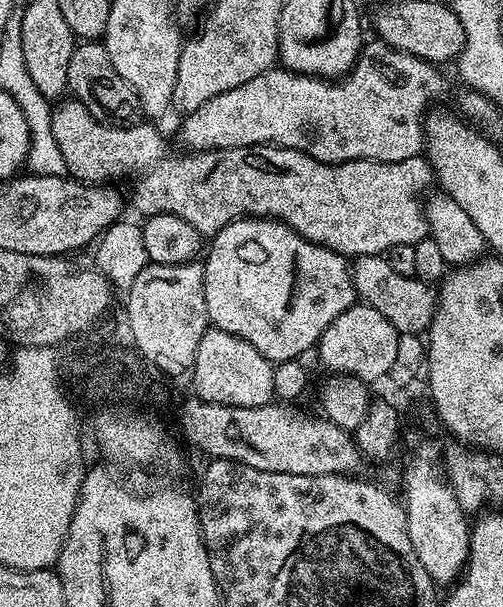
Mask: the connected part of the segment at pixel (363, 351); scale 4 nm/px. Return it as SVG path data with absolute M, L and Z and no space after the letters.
M358 301L353 307L340 312L336 321L324 329L322 338L316 344L316 352L319 361L327 367L327 372L351 375L370 385L373 379L385 380L389 376L392 360L396 357L399 334L384 313Z

